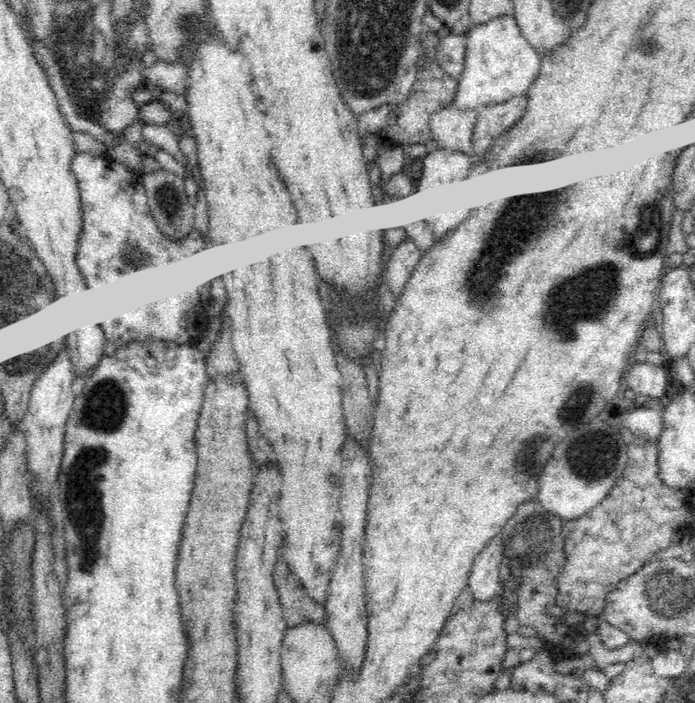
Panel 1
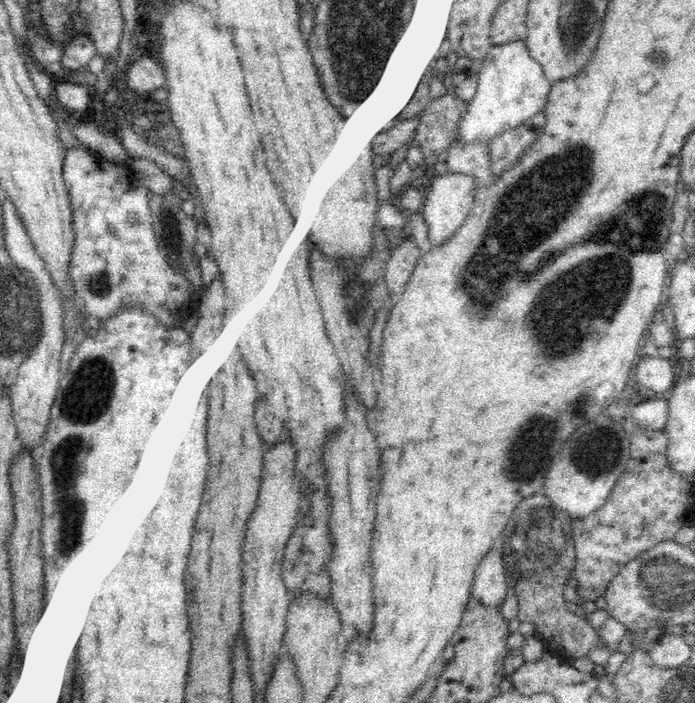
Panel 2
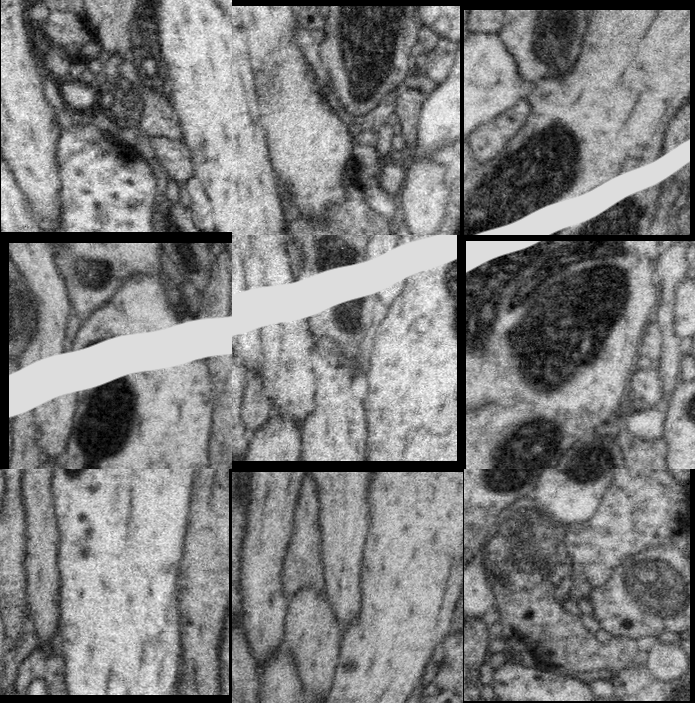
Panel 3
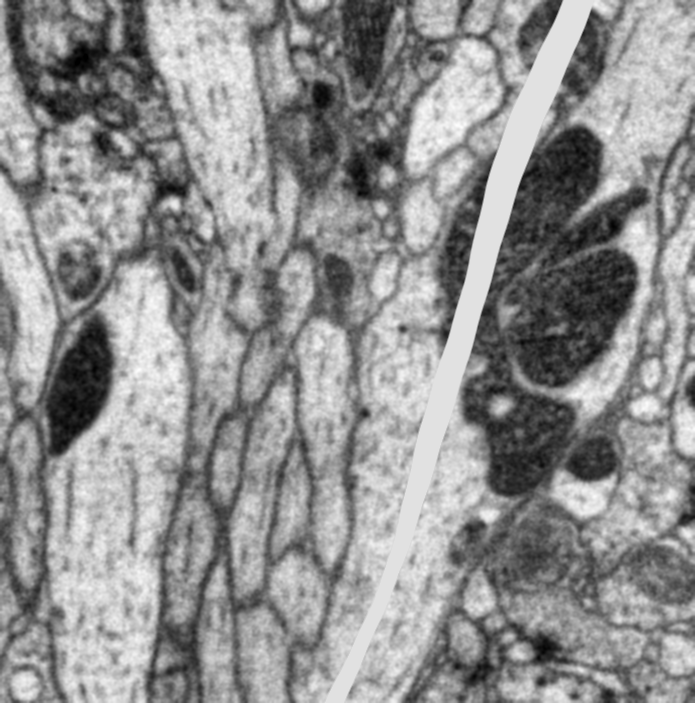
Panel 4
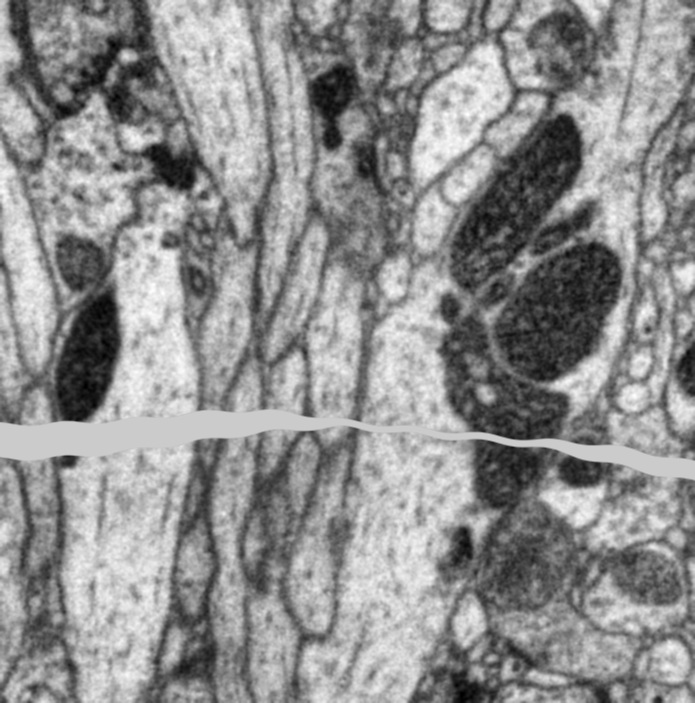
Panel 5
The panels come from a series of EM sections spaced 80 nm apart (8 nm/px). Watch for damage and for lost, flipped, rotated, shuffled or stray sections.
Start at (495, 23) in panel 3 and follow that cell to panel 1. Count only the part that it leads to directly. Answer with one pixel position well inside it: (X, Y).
(492, 0)

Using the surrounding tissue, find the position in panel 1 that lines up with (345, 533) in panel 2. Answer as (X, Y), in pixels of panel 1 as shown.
(338, 541)

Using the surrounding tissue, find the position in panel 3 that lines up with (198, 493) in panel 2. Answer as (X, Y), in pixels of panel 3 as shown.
(187, 492)

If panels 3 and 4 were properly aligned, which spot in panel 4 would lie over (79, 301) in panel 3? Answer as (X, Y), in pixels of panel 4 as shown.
(72, 308)

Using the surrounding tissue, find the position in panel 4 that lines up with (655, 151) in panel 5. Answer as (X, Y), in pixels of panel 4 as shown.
(668, 160)

